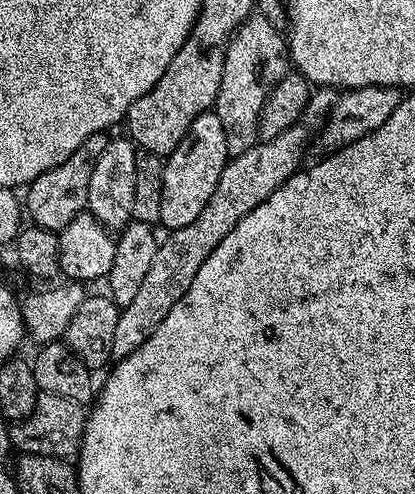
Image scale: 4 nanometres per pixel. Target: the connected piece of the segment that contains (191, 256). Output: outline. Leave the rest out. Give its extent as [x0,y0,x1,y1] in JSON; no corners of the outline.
[111,87,335,359]

